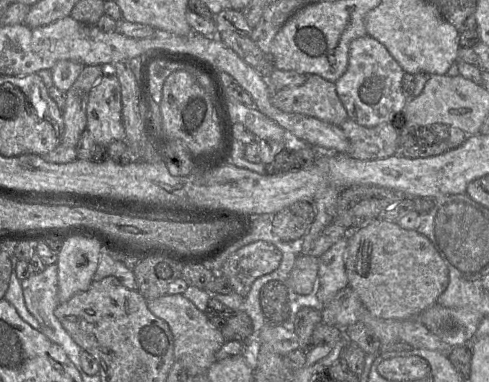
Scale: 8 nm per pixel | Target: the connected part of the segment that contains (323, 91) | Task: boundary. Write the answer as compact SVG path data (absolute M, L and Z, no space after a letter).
M318 75L307 76L302 85L273 91L271 103L283 112L315 117L336 126L349 118L335 83Z

